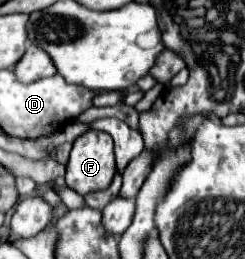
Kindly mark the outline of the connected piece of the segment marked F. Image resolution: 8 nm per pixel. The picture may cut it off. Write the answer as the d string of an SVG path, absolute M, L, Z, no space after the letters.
M89 130L81 134L71 150L65 182L69 188L81 196L105 190L115 174L113 138L99 130Z

